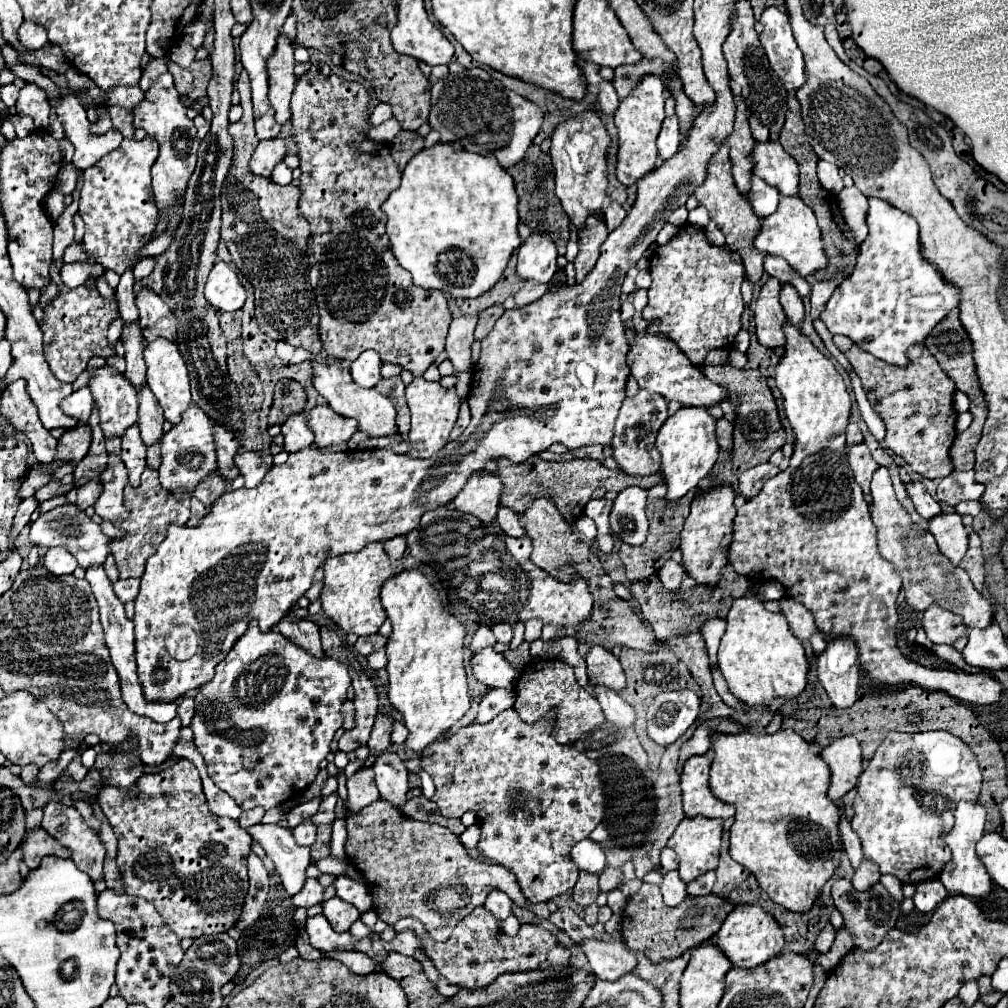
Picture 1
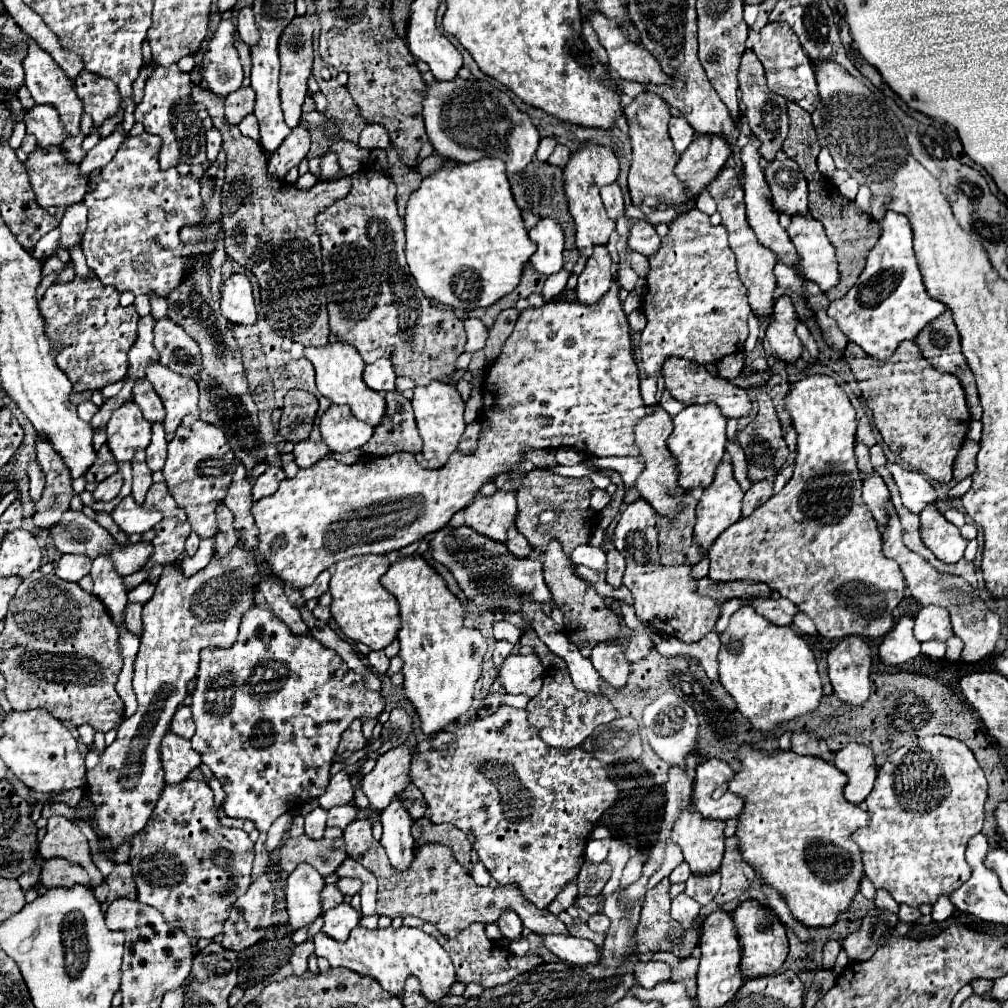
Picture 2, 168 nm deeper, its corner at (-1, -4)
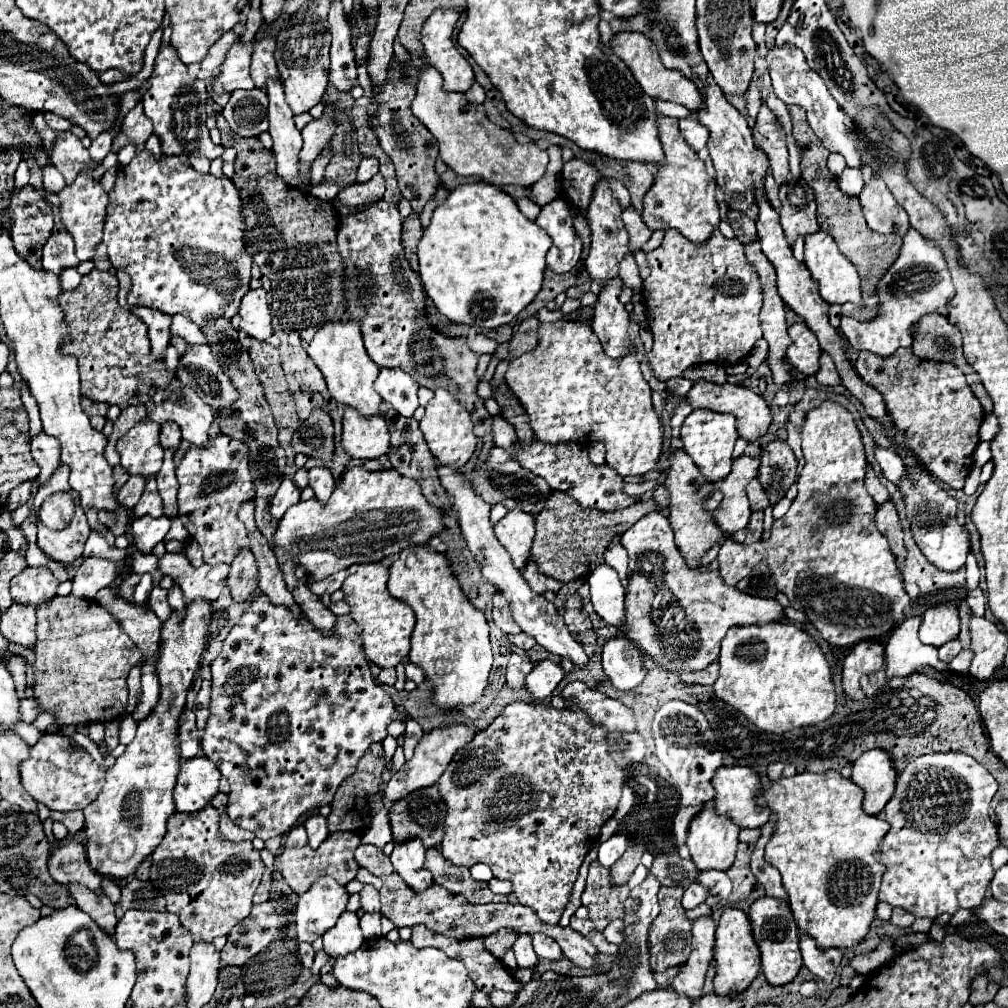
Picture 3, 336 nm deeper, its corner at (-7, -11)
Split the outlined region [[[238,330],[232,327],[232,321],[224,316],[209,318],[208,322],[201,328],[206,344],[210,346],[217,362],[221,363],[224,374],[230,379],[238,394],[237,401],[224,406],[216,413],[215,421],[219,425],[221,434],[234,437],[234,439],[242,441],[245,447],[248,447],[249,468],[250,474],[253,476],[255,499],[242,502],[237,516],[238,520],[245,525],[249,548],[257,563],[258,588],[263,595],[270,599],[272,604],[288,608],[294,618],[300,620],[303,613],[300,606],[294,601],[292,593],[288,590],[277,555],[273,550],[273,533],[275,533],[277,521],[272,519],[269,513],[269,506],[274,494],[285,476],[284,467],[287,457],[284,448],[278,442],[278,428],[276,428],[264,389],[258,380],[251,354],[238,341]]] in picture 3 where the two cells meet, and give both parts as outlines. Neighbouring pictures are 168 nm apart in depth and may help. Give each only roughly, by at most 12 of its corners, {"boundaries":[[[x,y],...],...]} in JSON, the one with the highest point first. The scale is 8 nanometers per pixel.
{"boundaries":[[[230,319],[201,328],[238,394],[215,416],[248,447],[255,523],[273,544],[269,506],[287,457],[251,354]],[[253,499],[240,504],[258,588],[272,604],[303,613],[288,590],[273,546],[255,523]]]}

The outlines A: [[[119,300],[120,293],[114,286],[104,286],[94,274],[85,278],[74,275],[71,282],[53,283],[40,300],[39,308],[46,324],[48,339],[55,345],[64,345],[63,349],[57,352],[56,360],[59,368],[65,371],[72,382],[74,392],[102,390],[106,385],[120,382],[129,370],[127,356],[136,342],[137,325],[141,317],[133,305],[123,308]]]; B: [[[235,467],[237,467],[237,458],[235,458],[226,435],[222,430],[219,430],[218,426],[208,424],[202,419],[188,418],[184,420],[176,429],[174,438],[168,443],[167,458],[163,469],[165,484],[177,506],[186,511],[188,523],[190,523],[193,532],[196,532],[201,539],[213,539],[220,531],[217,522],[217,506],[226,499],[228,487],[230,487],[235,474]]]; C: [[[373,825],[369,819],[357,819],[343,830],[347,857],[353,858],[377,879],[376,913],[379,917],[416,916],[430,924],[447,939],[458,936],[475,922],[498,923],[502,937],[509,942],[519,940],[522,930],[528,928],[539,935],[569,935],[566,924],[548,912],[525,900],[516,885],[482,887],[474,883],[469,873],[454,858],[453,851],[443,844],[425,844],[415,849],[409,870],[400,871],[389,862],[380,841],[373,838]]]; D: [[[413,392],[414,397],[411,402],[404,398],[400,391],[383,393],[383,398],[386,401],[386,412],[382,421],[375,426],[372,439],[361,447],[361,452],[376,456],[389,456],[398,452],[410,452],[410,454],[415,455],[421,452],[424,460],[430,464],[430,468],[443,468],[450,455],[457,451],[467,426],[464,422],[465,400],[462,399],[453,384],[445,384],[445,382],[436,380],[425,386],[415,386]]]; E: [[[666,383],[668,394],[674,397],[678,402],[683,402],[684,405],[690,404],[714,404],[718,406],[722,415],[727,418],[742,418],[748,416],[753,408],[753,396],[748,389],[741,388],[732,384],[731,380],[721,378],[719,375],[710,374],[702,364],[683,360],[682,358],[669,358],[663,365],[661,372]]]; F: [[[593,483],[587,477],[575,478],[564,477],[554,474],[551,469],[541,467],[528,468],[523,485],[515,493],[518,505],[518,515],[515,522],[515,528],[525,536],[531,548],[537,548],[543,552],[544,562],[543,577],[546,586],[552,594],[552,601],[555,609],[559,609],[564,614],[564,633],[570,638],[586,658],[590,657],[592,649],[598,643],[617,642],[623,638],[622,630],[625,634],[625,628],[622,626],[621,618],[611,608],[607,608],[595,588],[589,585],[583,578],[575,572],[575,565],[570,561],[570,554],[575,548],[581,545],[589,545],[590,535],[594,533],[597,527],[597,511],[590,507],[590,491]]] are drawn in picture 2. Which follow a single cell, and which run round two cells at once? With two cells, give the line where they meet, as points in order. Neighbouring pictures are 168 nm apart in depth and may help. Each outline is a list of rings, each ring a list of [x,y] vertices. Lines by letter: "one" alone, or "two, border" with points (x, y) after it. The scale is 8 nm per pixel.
A: one
B: one
C: two, border (497, 921), (506, 910), (510, 910), (517, 915), (524, 926)
D: two, border (411, 402), (414, 421), (422, 440), (421, 453)
E: one
F: two, border (544, 552), (547, 544), (555, 539), (568, 556)

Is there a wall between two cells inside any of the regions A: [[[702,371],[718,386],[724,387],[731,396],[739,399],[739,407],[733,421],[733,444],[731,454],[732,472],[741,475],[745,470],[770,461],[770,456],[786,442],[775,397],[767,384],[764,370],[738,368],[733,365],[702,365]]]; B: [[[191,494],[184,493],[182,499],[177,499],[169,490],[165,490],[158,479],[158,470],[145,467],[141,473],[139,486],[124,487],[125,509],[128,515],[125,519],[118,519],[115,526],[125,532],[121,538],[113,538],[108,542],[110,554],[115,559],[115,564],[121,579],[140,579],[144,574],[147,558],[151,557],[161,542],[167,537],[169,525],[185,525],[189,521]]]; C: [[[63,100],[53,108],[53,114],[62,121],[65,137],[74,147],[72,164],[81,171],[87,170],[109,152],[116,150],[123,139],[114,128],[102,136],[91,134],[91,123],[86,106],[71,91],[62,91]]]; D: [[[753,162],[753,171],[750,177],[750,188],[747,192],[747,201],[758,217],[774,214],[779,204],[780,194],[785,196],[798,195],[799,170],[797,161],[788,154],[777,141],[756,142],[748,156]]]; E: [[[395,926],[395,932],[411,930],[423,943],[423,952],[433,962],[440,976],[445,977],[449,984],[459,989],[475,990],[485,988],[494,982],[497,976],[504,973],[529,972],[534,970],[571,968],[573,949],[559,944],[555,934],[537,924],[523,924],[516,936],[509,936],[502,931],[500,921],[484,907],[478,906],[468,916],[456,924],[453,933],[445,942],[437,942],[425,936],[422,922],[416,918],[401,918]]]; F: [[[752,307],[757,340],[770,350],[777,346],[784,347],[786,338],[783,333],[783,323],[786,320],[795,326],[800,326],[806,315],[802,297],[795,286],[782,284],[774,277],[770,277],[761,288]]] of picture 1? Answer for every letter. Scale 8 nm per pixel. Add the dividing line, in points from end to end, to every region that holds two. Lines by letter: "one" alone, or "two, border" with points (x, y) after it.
A: one
B: one
C: one
D: two, border (752, 173), (761, 177), (780, 193)
E: one
F: two, border (782, 284), (778, 297), (786, 319)

